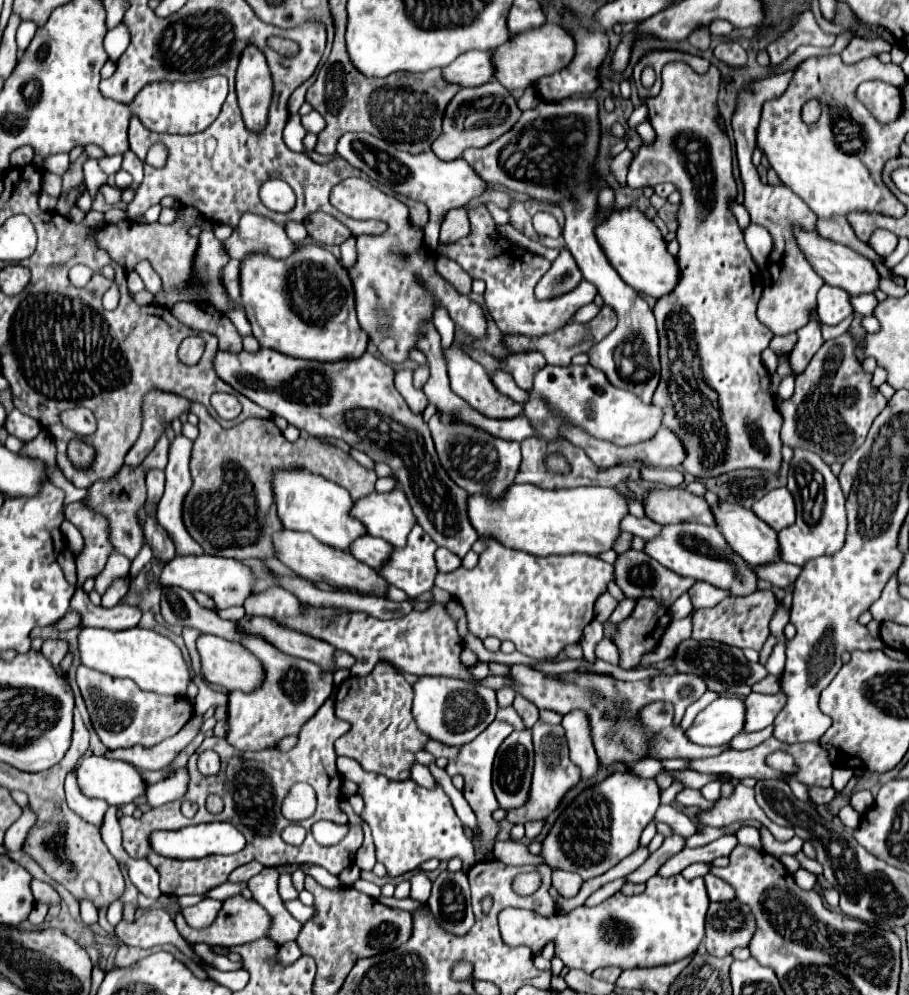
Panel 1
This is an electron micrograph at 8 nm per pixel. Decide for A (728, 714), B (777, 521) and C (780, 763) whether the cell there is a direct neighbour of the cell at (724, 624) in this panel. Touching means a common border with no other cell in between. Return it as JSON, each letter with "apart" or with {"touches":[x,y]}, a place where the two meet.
{"A":"apart","B":"apart","C":"apart"}

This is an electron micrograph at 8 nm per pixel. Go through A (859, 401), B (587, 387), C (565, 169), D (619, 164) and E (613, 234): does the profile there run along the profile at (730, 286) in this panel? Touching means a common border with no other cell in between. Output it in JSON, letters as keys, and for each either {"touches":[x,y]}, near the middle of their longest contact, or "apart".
{"A":{"touches":[780,434]},"B":{"touches":[660,411]},"C":{"touches":[658,353]},"D":{"touches":[628,169]},"E":{"touches":[676,282]}}

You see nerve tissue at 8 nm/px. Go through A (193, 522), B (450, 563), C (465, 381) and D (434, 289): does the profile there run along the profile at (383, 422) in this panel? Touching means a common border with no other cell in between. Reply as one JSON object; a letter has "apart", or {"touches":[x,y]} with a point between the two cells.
{"A":{"touches":[313,435]},"B":{"touches":[451,552]},"C":"apart","D":{"touches":[387,361]}}

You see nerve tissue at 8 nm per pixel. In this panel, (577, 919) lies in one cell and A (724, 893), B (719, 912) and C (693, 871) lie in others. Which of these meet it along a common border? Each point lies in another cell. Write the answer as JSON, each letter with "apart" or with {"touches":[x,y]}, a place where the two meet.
{"A":{"touches":[706,890]},"B":{"touches":[706,913]},"C":{"touches":[692,878]}}

